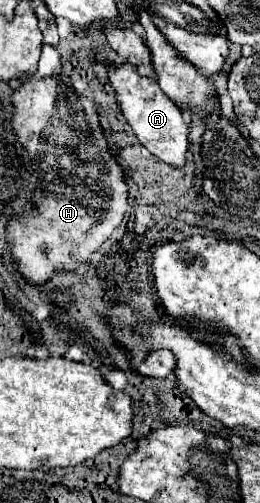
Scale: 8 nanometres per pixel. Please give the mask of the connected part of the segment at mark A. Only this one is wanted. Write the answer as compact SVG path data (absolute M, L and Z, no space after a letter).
M133 64L117 66L109 72L111 86L117 94L117 102L121 104L121 112L129 126L133 128L139 142L155 154L159 160L183 168L187 164L187 150L189 150L189 130L183 122L183 114L175 102L171 102L159 88L155 78L141 76Z

